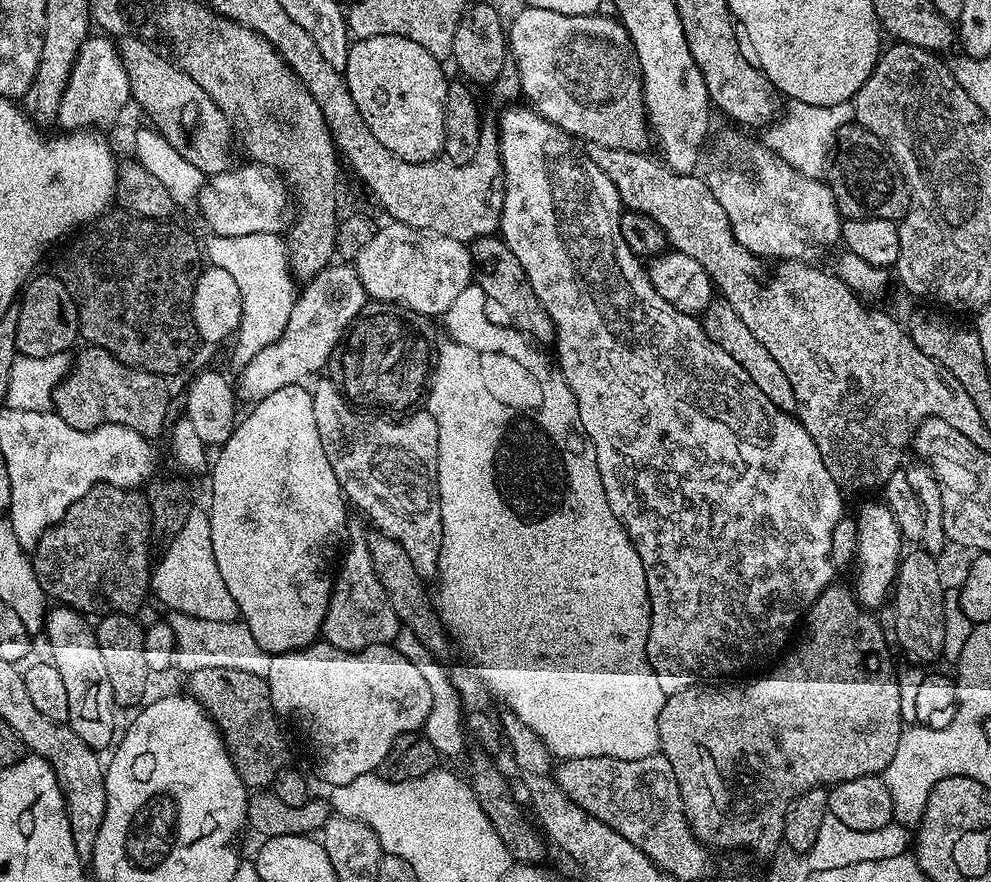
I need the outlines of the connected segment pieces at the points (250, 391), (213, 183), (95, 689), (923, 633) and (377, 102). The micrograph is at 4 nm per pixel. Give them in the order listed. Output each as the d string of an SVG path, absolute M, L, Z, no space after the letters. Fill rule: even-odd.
M336 267L323 268L313 280L307 281L296 299L296 305L290 310L290 318L286 322L284 333L270 346L266 346L266 350L260 350L247 364L245 372L248 373L245 374L244 381L238 384L238 396L241 401L255 402L274 394L274 390L282 390L282 386L307 381L306 378L311 372L316 372L319 368L321 371L331 360L332 351L340 343L340 336L348 328L349 322L364 309L366 303L366 293L362 282L356 277L355 267Z
M251 162L245 165L245 168L237 167L211 177L201 186L194 204L200 207L200 216L208 223L207 231L217 236L283 233L290 220L290 193L287 187L277 183L269 169Z
M63 606L53 609L46 616L48 640L52 643L50 660L56 665L58 674L62 674L62 682L66 682L66 698L70 698L68 724L89 747L103 750L117 735L117 713L112 702L110 678L106 678L106 666L102 663L102 650L98 650L93 629L84 625L85 617L81 613Z
M915 550L905 551L896 569L894 600L896 596L896 640L900 648L916 664L932 664L943 657L943 600L945 590L939 581L937 557L929 552Z
M382 34L381 36L357 39L349 47L346 66L342 73L346 86L350 90L350 98L354 98L354 106L358 106L358 114L370 126L370 134L390 150L398 158L406 162L424 164L428 160L437 159L444 151L444 103L448 97L449 77L444 77L441 61L433 58L409 38Z

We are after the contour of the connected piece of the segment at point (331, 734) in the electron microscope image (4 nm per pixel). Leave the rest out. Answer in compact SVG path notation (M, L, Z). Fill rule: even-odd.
M317 642L307 648L300 649L299 652L282 652L273 655L268 663L270 674L266 679L268 681L268 689L270 690L272 709L276 711L277 717L281 721L287 722L289 720L304 735L305 742L312 747L312 752L316 755L316 768L320 771L321 778L328 783L328 786L349 784L354 782L354 778L375 773L380 767L382 758L386 758L390 746L402 733L420 732L423 729L426 718L430 714L430 706L432 705L430 686L426 686L426 678L422 678L422 669L420 669L419 663L408 659L403 651L396 649L395 652L394 648L388 644L376 644L364 647L359 652L344 652L330 643Z

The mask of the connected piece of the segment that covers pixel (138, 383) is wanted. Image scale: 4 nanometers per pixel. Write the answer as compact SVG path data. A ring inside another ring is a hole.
M88 346L85 349L80 357L78 355L75 357L75 367L56 388L54 397L56 415L61 416L70 426L74 426L74 430L94 430L104 424L121 424L138 434L156 438L164 428L164 415L168 412L169 381L165 377L156 376L153 372L126 366L101 348Z

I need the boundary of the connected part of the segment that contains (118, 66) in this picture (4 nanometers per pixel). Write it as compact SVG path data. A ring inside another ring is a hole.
M89 35L72 64L72 73L62 94L58 124L64 130L92 130L95 124L108 124L130 104L130 82L115 43L104 36Z

